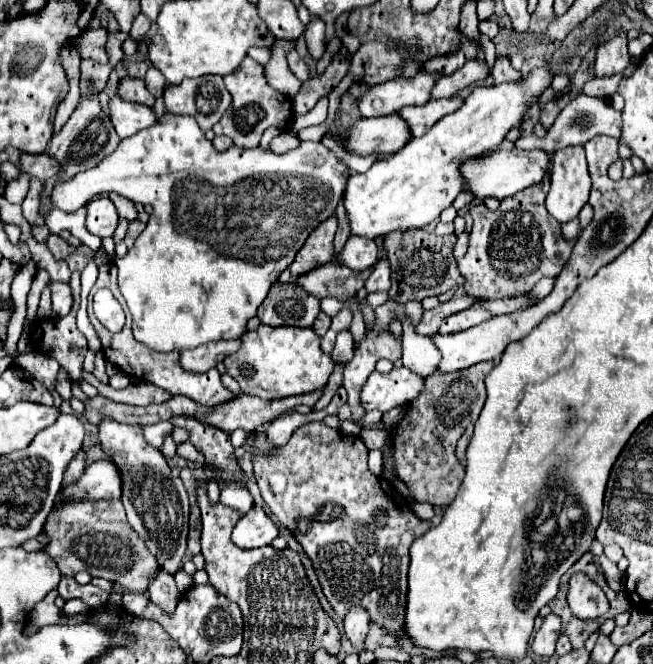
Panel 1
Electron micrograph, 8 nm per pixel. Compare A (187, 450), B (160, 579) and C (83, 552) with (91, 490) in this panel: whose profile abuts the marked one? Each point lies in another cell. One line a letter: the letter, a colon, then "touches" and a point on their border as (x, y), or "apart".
A: apart
B: apart
C: touches (90, 498)

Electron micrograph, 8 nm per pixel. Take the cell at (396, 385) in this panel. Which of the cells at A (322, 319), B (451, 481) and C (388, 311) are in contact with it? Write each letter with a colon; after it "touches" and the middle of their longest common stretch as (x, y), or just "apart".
A: apart
B: touches (418, 393)
C: touches (361, 390)

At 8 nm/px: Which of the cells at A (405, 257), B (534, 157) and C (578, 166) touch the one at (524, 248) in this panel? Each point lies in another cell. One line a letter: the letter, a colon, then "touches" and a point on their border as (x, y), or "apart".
A: touches (459, 270)
B: touches (525, 188)
C: touches (545, 203)

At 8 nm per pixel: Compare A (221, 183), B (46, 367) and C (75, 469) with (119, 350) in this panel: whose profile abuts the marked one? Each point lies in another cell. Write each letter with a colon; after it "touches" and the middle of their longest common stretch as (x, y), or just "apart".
A: touches (143, 342)
B: apart
C: apart

